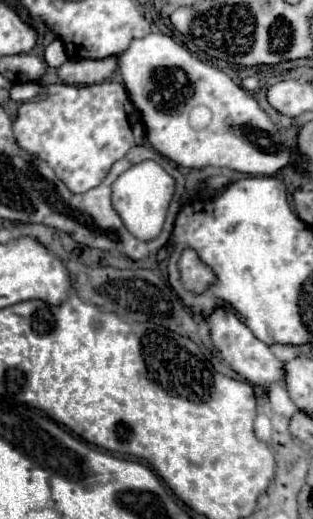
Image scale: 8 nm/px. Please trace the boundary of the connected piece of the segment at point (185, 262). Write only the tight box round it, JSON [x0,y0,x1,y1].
[178,248,216,294]

